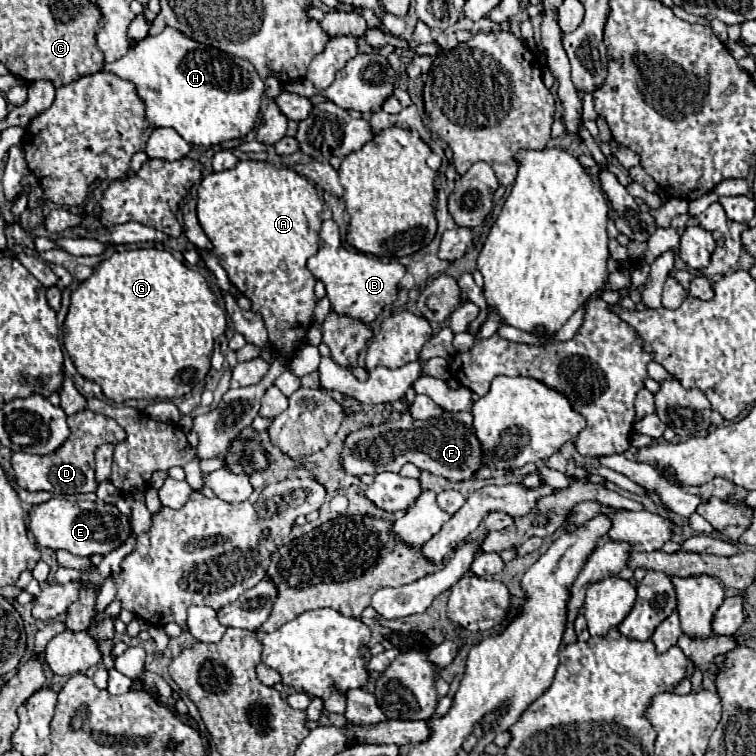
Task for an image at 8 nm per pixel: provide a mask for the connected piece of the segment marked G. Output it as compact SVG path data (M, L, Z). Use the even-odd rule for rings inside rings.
M156 248L116 250L100 262L92 276L72 292L70 308L62 324L64 348L76 370L102 386L106 398L122 404L130 398L172 400L188 394L210 370L216 338L226 330L226 314L200 272L186 268L170 252Z

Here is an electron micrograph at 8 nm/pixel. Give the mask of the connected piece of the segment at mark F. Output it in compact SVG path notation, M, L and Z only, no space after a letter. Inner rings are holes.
M404 412L396 422L388 420L376 428L360 428L346 438L342 448L344 470L354 476L378 474L384 470L400 472L406 462L412 462L420 470L428 470L452 482L462 482L472 478L472 474L482 466L480 458L482 448L478 446L478 438L474 438L470 412L444 412L430 420L414 420L408 412Z

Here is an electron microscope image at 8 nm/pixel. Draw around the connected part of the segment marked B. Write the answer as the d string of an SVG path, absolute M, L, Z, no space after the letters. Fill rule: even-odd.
M326 220L320 230L320 250L316 256L308 260L308 270L316 280L322 280L326 286L326 296L330 300L332 312L338 316L348 316L370 324L384 310L384 306L392 304L398 294L398 280L404 276L404 266L398 262L380 262L374 256L346 250L340 240L340 230L334 220Z

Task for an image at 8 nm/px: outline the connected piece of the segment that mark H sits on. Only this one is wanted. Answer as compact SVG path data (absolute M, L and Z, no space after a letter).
M170 28L154 38L146 36L142 42L136 42L124 58L104 64L102 72L112 72L134 82L140 98L146 102L146 118L158 128L174 128L188 144L196 146L216 146L246 136L256 124L260 100L264 96L264 82L258 78L254 66L248 60L224 54L212 46L202 46Z

